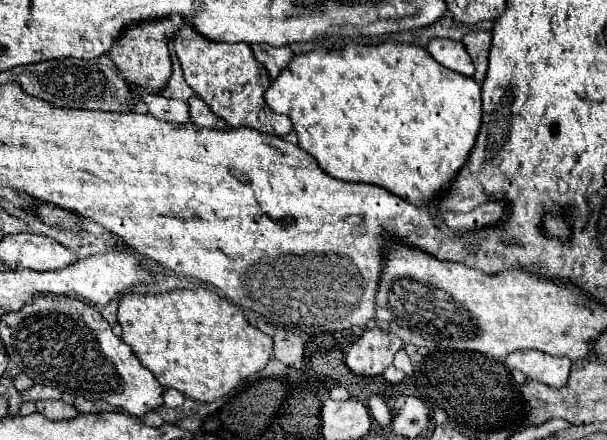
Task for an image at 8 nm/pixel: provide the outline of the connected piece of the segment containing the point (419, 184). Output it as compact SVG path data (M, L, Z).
M382 43L378 47L366 47L366 45L346 45L340 51L324 51L324 49L316 49L310 51L306 55L296 55L290 65L280 73L278 79L272 81L270 89L264 93L266 105L276 111L276 113L286 113L292 123L294 123L294 131L298 135L298 147L304 149L306 153L310 153L318 165L332 177L340 179L340 181L352 181L352 183L374 183L378 187L388 189L390 193L402 197L404 201L410 201L412 205L426 209L428 213L434 213L438 217L442 217L450 229L456 231L480 231L480 229L488 229L488 227L498 227L502 219L506 219L508 215L508 201L486 201L486 205L470 211L470 213L442 213L440 211L440 201L444 197L444 193L450 189L450 183L456 179L458 171L462 169L462 165L466 165L472 147L476 145L476 137L480 133L482 127L482 89L480 85L472 79L472 77L464 77L460 73L452 73L450 69L438 65L426 49L416 47L416 45L404 45L404 43Z

